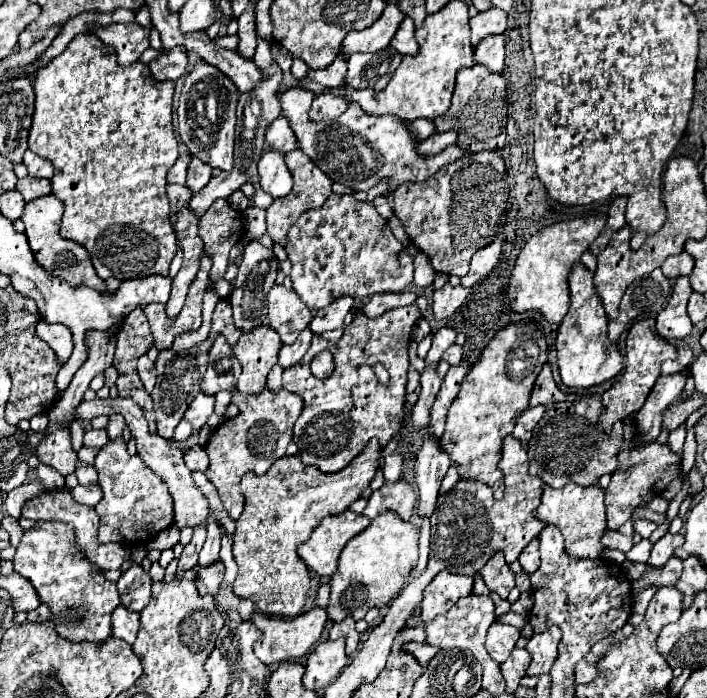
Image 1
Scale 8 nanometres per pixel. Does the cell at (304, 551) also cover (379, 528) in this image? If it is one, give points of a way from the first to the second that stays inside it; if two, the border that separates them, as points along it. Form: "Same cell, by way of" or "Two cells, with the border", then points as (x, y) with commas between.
Two cells, with the border (330, 577), (334, 572), (337, 572), (338, 560), (346, 544), (351, 539), (354, 539), (354, 536), (366, 530), (371, 521)

